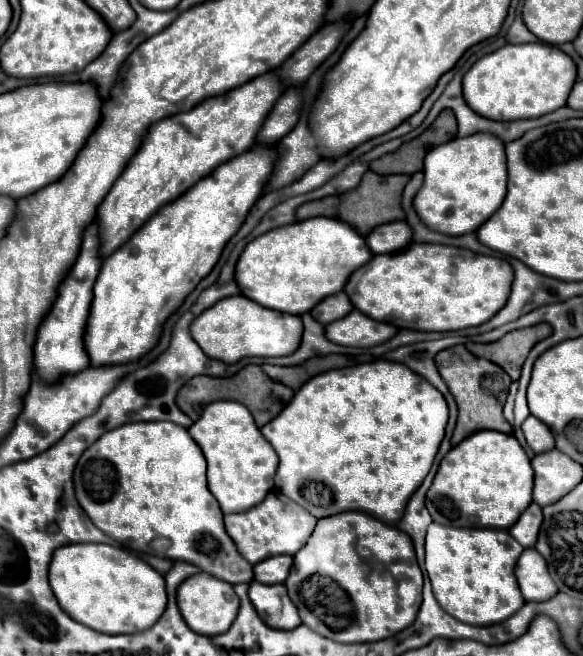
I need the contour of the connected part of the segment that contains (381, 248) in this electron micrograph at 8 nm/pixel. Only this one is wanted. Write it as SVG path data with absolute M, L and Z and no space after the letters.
M392 221L386 225L376 227L368 237L366 243L372 253L396 253L402 251L412 243L412 227L406 221Z

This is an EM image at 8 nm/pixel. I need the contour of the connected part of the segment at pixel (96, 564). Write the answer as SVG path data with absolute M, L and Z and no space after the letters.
M78 543L56 549L48 581L60 607L74 621L108 635L146 631L166 609L164 577L128 549L114 545Z

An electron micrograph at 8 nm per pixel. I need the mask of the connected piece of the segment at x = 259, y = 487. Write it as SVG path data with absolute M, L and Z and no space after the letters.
M214 401L188 429L208 461L208 489L224 513L238 513L260 503L274 485L278 455L256 427L250 411L236 401Z

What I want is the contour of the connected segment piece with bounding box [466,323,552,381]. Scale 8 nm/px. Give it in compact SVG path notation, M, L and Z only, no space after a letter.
M540 323L534 327L506 333L500 341L494 341L494 343L486 343L486 345L466 343L466 349L476 357L484 357L484 359L494 361L512 377L512 381L518 381L520 367L522 367L524 359L528 357L530 349L538 341L546 339L550 333L552 333L552 327L548 323Z

